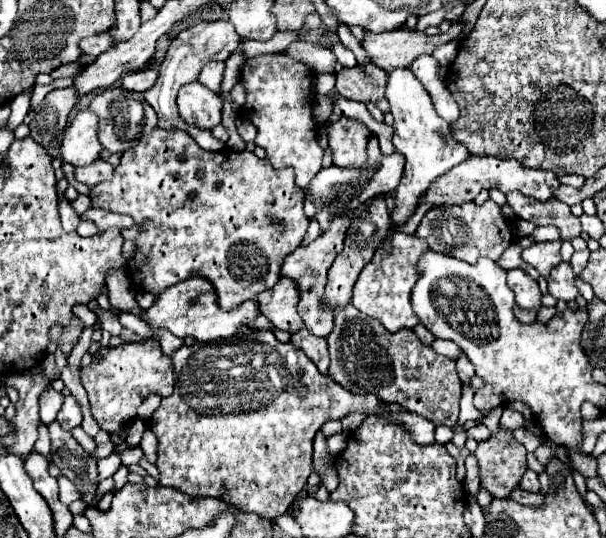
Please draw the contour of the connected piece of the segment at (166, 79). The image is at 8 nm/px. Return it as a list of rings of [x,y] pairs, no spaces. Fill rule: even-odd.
[[[201,21],[197,23],[195,27],[191,29],[185,29],[181,31],[173,41],[171,41],[171,47],[159,67],[159,79],[157,83],[145,93],[145,101],[157,111],[157,117],[159,117],[159,127],[161,129],[180,129],[187,132],[197,144],[206,151],[217,152],[225,148],[226,144],[215,139],[210,130],[200,129],[194,125],[187,124],[177,109],[177,103],[175,103],[175,95],[179,91],[181,85],[189,83],[189,81],[195,81],[201,73],[201,69],[207,65],[207,63],[213,63],[213,61],[227,61],[229,55],[237,49],[237,45],[241,43],[241,37],[237,35],[235,27],[229,23],[229,21],[213,21],[213,23],[207,23],[207,21]]]

